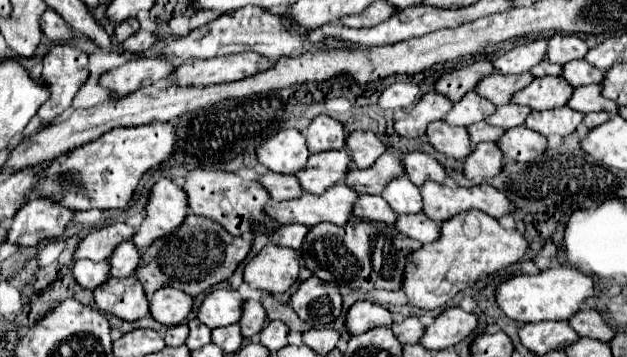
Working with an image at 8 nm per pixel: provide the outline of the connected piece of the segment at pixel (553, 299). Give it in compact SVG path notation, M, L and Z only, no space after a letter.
M567 265L551 267L537 275L515 275L499 283L495 289L495 301L499 309L517 323L531 323L531 321L537 323L549 319L567 321L575 311L579 311L581 303L591 295L593 295L593 279Z

